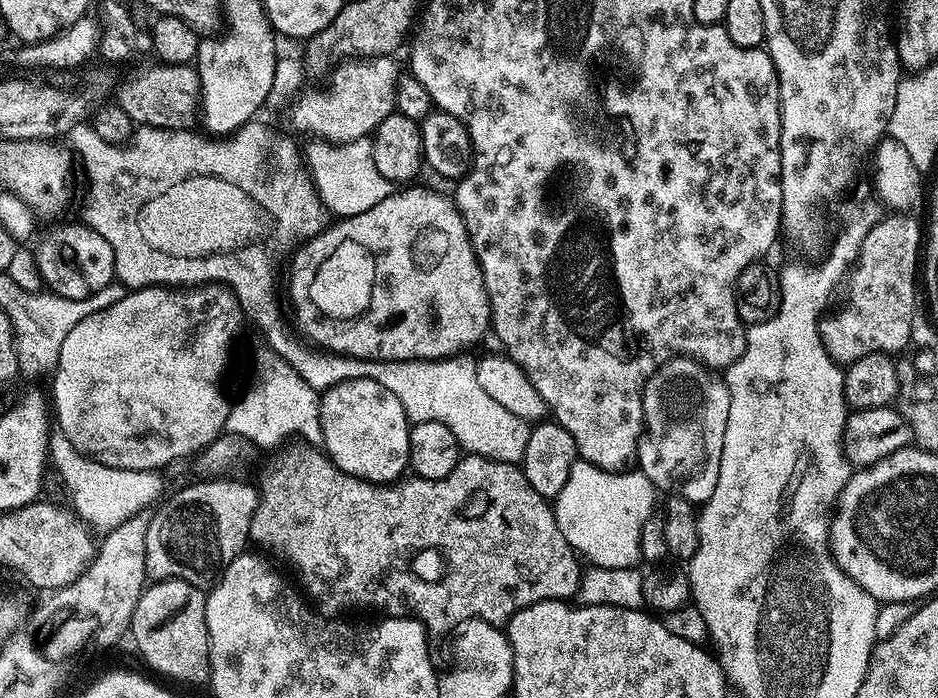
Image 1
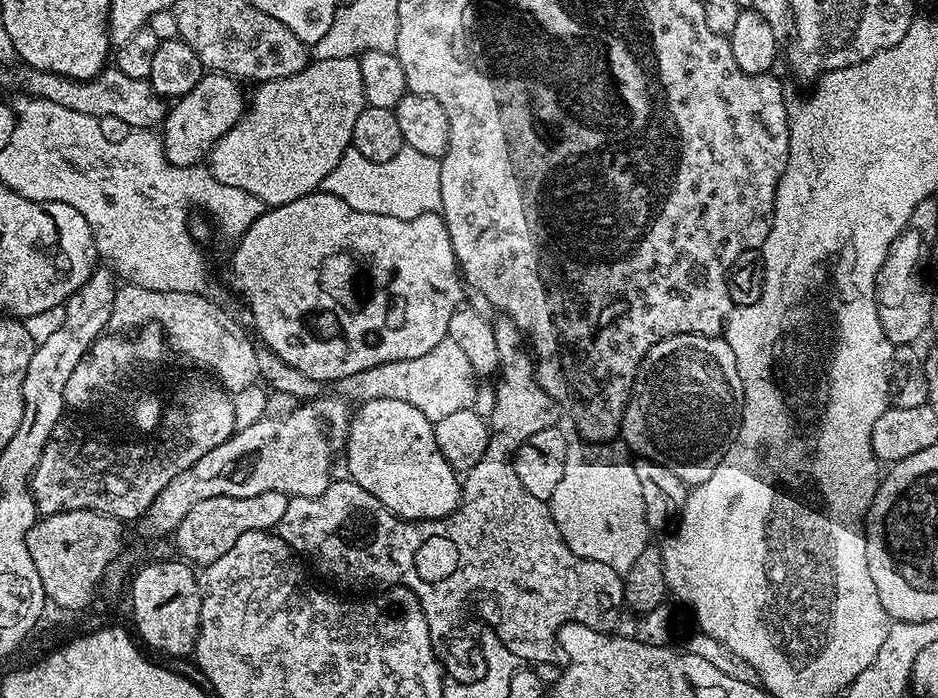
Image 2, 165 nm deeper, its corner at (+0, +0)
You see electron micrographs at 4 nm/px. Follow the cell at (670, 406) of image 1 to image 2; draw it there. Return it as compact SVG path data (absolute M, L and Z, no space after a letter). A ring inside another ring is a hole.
M696 332L678 334L658 342L640 361L620 423L620 436L637 457L658 462L666 466L666 470L678 474L684 484L695 486L706 482L706 478L714 474L718 462L722 462L740 427L743 409L744 391L738 378L738 362L728 343L720 336L700 336Z

